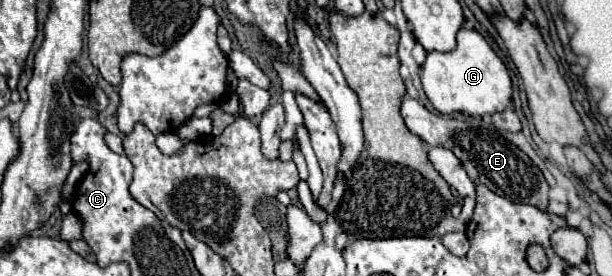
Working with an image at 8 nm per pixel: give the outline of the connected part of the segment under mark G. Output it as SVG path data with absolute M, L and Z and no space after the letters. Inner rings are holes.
M465 28L457 34L455 50L427 54L427 60L421 66L421 82L427 98L441 114L463 112L469 116L483 116L503 112L513 96L513 84L501 58L479 32Z

